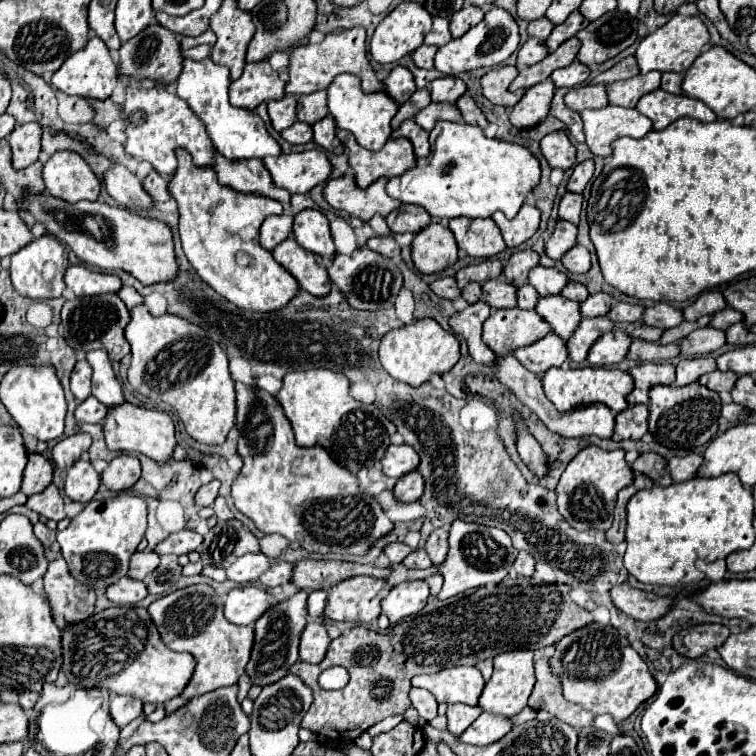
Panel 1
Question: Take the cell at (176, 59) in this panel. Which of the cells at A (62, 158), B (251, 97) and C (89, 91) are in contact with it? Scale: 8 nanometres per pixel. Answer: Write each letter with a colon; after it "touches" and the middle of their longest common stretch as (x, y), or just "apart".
A: apart
B: apart
C: touches (117, 65)

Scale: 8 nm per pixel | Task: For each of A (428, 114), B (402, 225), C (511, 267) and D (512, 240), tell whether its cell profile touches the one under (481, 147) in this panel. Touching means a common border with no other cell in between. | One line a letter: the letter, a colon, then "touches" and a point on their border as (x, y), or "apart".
A: touches (444, 120)
B: touches (421, 206)
C: apart
D: touches (504, 212)

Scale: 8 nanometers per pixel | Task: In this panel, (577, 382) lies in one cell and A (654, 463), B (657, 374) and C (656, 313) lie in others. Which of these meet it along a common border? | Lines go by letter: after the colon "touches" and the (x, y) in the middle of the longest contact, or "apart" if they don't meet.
A: apart
B: touches (632, 388)
C: apart

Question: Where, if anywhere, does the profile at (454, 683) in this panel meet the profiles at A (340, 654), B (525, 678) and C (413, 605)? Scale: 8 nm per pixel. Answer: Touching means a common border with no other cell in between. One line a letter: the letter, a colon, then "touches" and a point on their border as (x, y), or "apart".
A: touches (438, 670)
B: touches (481, 692)
C: apart

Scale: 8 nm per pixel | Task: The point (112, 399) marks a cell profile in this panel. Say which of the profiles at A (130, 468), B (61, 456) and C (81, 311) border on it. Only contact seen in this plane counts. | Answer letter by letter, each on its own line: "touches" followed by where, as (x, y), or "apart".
A: apart
B: apart
C: touches (104, 349)

